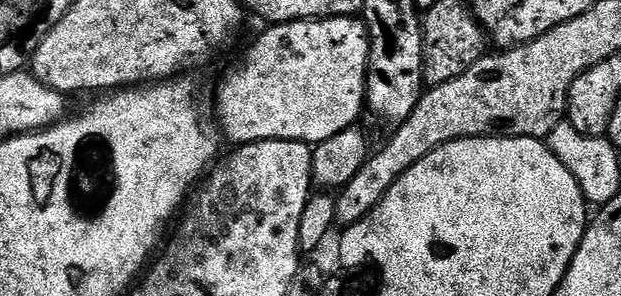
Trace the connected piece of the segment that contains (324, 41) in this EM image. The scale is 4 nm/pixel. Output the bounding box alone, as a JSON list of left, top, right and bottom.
[218,17,370,145]

